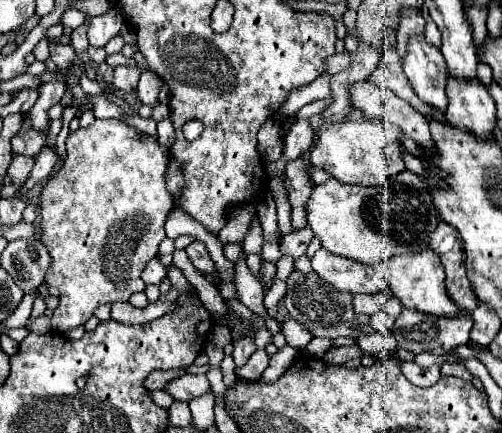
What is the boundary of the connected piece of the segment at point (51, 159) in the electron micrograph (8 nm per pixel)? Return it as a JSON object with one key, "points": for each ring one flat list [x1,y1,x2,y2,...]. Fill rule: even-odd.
{"points":[[45,146,45,148,35,156,35,166,33,166,29,178,25,180,25,184,23,184,23,188,21,188,21,194,25,194,27,190,31,190,37,182,43,182,43,180,51,174,51,170,53,170,55,164,57,164,57,154,55,154,55,150,49,148,49,146]]}

